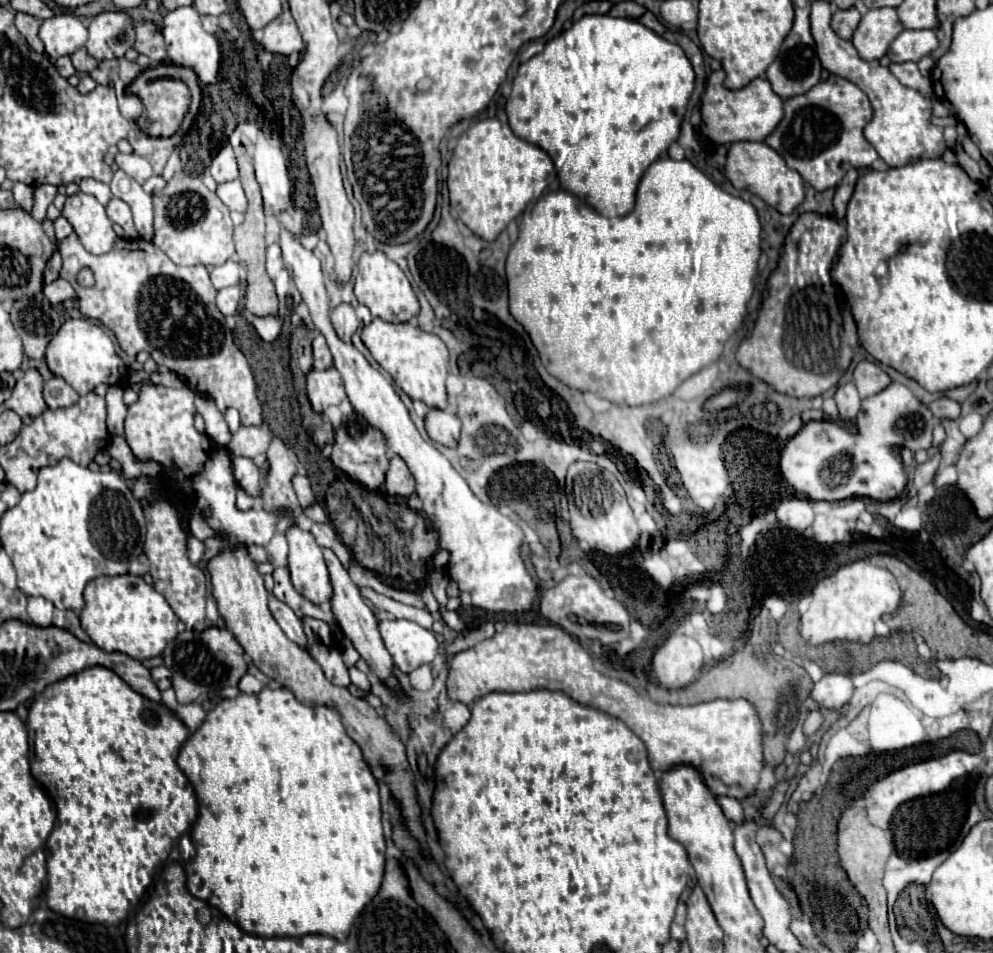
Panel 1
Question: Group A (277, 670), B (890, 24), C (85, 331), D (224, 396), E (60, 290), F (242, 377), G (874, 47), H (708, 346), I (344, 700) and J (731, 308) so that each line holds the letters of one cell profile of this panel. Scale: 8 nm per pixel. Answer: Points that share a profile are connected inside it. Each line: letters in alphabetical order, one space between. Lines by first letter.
A I
B G
C
D F
E
H J

